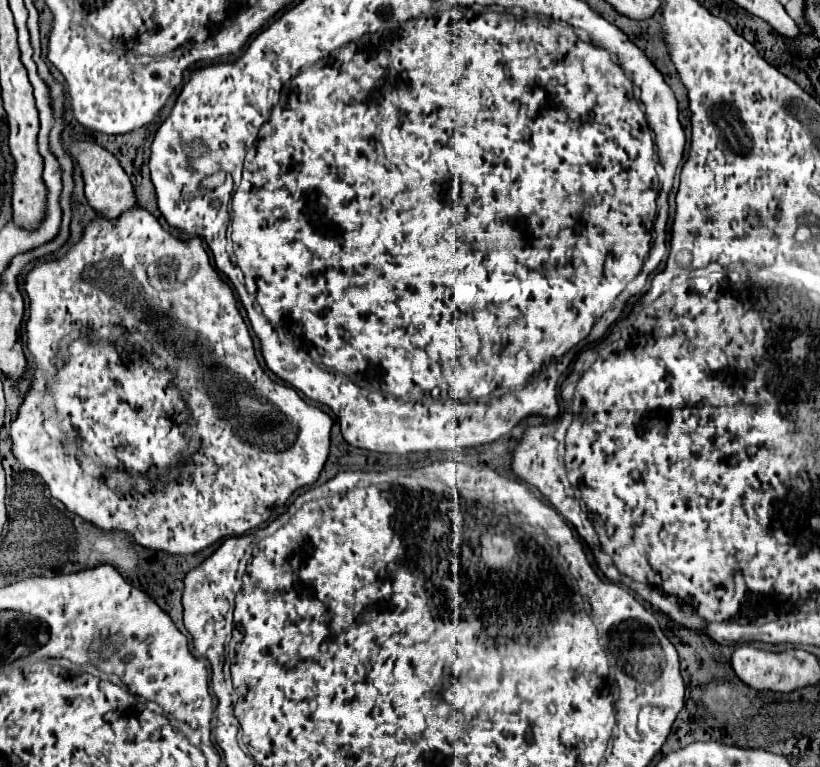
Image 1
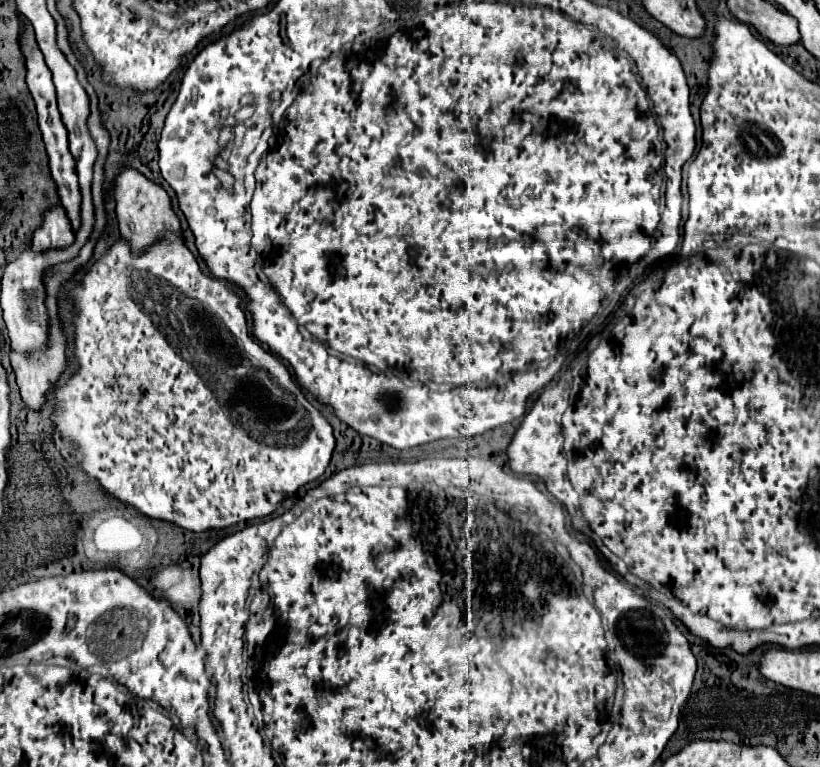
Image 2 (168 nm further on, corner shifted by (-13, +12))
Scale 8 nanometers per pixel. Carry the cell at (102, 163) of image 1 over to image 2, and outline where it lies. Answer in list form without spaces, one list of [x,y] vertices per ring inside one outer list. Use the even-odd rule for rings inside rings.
[[[125,166],[117,178],[115,178],[115,214],[117,214],[117,222],[119,222],[119,232],[123,238],[127,238],[131,242],[131,248],[135,252],[143,250],[147,244],[151,244],[153,240],[157,240],[163,230],[173,230],[179,232],[179,218],[175,216],[175,212],[171,210],[171,200],[167,196],[167,192],[151,182],[149,178],[145,178],[139,170],[135,170],[133,166]]]

